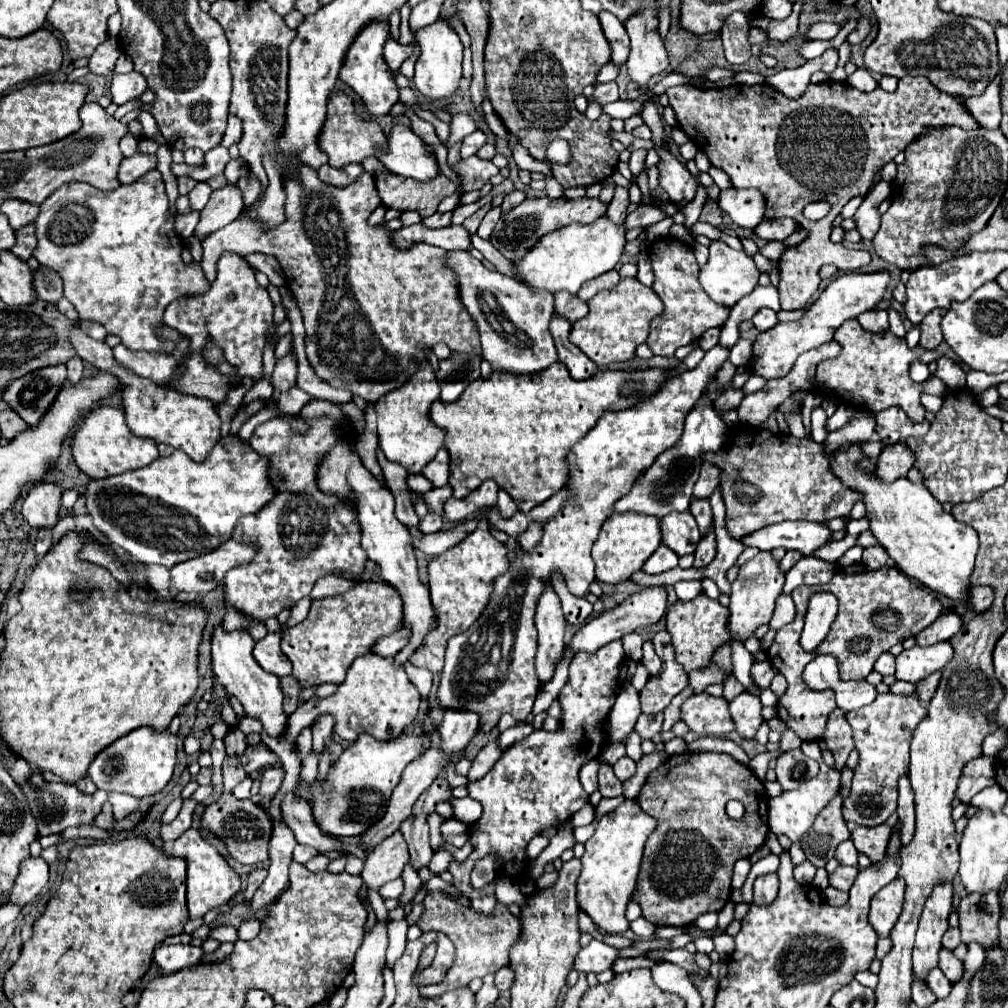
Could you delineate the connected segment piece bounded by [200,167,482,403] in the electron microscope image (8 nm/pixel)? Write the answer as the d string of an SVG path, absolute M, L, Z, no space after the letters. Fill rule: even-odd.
M302 167L300 173L292 173L286 181L286 221L282 225L262 233L258 223L254 225L244 217L240 221L236 219L202 239L204 255L200 261L206 279L212 283L216 279L214 269L218 257L224 251L234 251L242 257L254 251L274 255L302 311L306 355L314 373L334 389L342 387L368 403L376 403L382 395L406 385L410 375L428 361L426 353L436 343L446 343L452 353L482 355L478 327L458 297L458 277L454 269L448 269L448 251L426 243L418 243L406 251L394 249L388 229L368 225L368 217L378 205L380 197L370 173L364 173L346 189L336 189L324 185L314 169Z

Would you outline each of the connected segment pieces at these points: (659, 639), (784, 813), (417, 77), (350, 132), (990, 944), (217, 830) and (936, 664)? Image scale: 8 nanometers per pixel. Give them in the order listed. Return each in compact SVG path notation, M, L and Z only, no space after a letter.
M666 629L656 633L654 649L656 649L658 657L662 659L662 669L658 675L650 675L648 683L640 691L642 713L664 711L670 705L672 697L676 697L688 685L688 675L674 657L672 637Z
M803 741L801 749L806 756L811 756L817 760L820 765L820 773L814 779L804 781L798 789L794 789L794 791L782 791L782 795L772 797L770 805L768 805L768 825L770 825L770 831L774 835L784 833L792 841L790 855L792 855L792 861L796 865L806 859L806 855L802 853L802 847L800 847L800 841L806 835L806 829L810 829L810 825L814 823L814 817L838 795L838 789L840 789L840 773L824 763L818 742Z
M438 19L436 23L420 29L416 33L416 41L420 45L420 57L416 61L416 73L412 79L414 87L430 101L454 95L462 79L462 41L456 31L448 25L448 21Z
M336 95L336 97L330 97L328 101L328 119L322 127L320 145L322 145L322 151L328 153L332 167L344 167L350 163L362 163L366 157L374 157L378 145L382 145L386 151L386 137L376 121L362 121L354 113L350 97Z
M968 893L960 901L960 931L962 941L978 941L984 951L994 949L998 939L998 919L1000 919L1000 901L998 893L978 895Z
M226 759L224 761L224 791L222 797L204 807L202 813L202 833L212 833L216 835L228 849L230 857L244 863L244 865L256 865L256 863L264 863L268 861L268 843L272 837L272 819L268 815L266 809L262 809L260 805L252 803L250 799L236 799L232 795L232 789L236 787L236 783L244 777L244 769L240 765L238 759Z
M940 641L938 645L904 649L896 657L896 679L916 683L926 675L942 669L954 657L954 647L950 641Z

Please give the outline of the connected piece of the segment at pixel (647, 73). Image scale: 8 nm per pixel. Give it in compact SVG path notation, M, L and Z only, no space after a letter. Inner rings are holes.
M642 9L624 23L630 35L630 57L626 61L630 79L642 95L648 93L648 81L668 69L668 55L658 35L658 17L654 9Z

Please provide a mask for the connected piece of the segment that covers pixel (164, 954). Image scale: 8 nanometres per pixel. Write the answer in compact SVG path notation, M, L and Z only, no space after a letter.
M158 945L154 951L154 961L158 963L158 967L166 973L174 973L180 971L184 967L196 965L200 962L204 951L201 947L192 945Z

